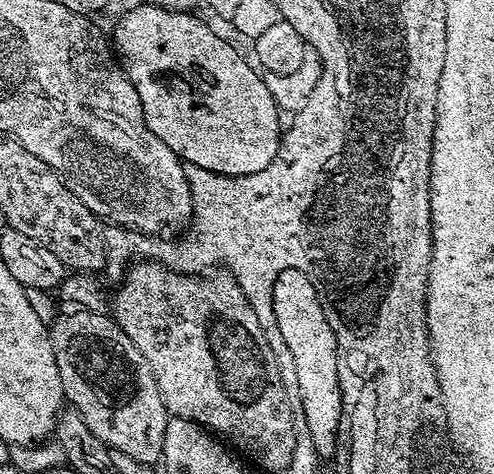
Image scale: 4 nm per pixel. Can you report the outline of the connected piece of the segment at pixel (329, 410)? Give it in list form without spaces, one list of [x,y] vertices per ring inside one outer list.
[[[295,267],[285,269],[273,280],[273,286],[273,317],[279,321],[278,332],[282,340],[287,341],[287,347],[295,358],[295,375],[299,378],[299,395],[303,398],[301,413],[307,417],[306,430],[317,440],[319,448],[324,452],[331,451],[335,447],[335,434],[339,431],[339,418],[343,415],[343,391],[339,388],[339,339],[327,320],[328,308],[321,298],[320,288],[306,271],[298,271]]]

